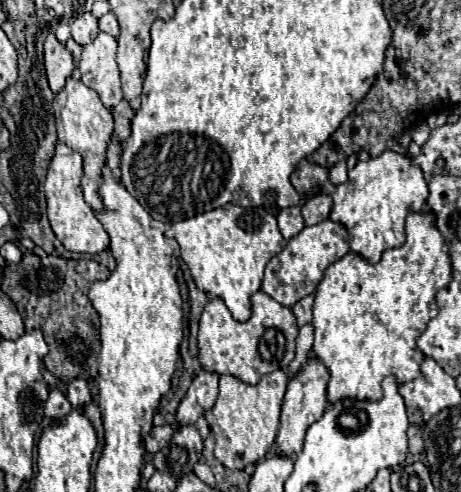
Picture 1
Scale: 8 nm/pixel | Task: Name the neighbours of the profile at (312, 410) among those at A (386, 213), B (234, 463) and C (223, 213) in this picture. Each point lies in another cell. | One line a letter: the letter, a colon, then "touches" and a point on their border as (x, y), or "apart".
A: apart
B: touches (279, 416)
C: apart

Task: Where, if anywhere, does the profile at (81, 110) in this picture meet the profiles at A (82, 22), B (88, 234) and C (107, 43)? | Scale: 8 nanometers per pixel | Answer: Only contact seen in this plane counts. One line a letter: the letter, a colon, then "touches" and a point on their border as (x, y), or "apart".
A: apart
B: touches (82, 171)
C: touches (97, 93)

